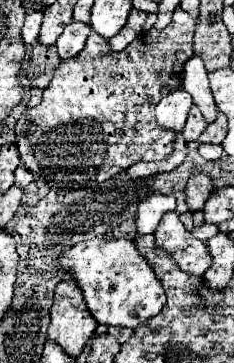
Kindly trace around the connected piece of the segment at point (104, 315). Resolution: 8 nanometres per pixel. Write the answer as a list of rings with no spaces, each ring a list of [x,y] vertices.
[[[92,237],[64,251],[60,255],[60,261],[62,267],[68,269],[68,277],[74,277],[78,281],[88,303],[88,311],[98,323],[134,329],[142,321],[158,315],[166,305],[162,283],[146,259],[138,253],[132,239]]]

